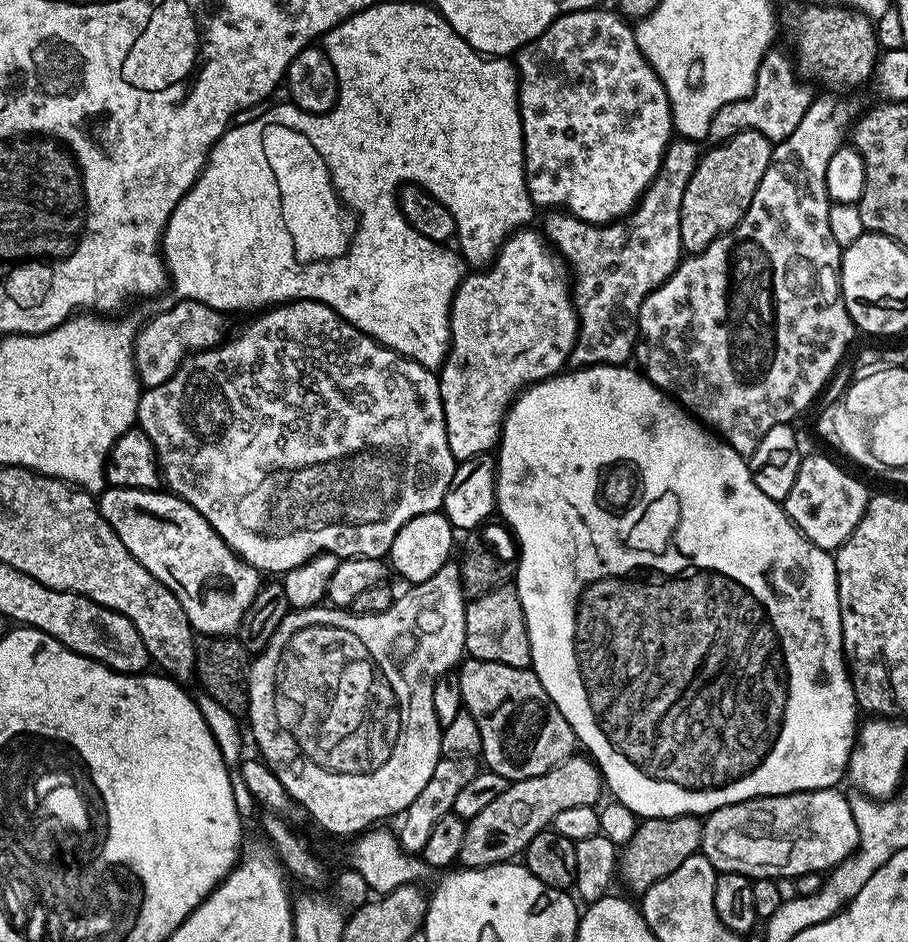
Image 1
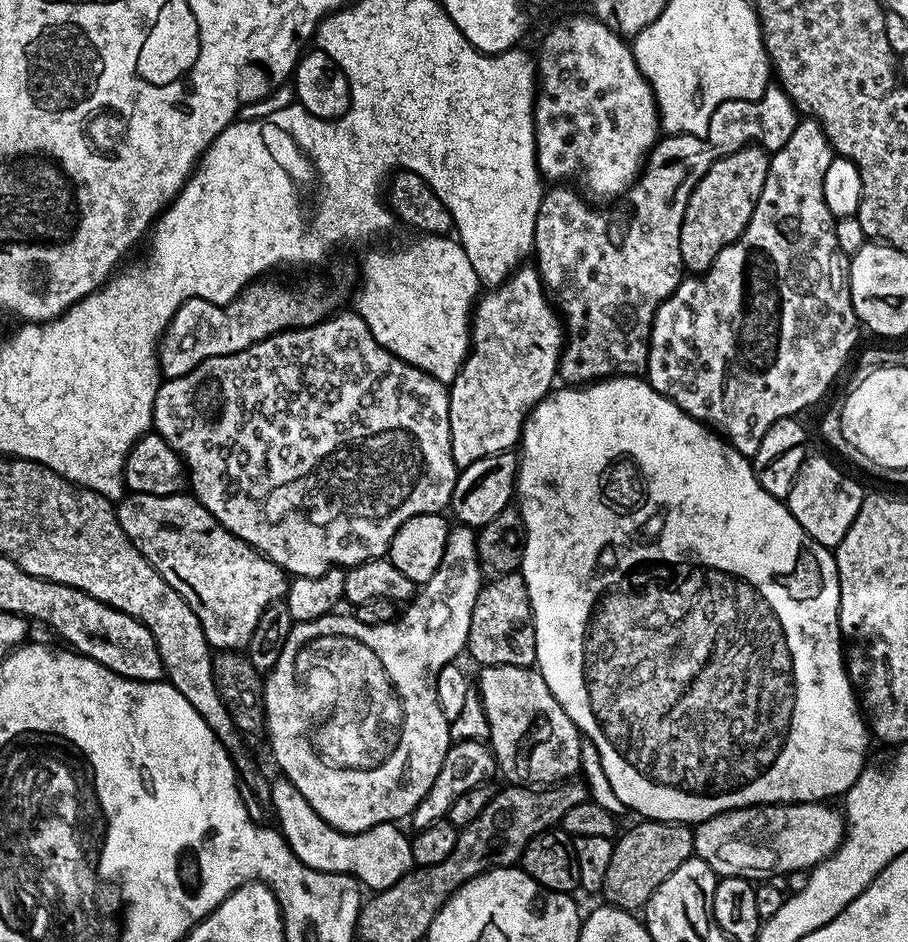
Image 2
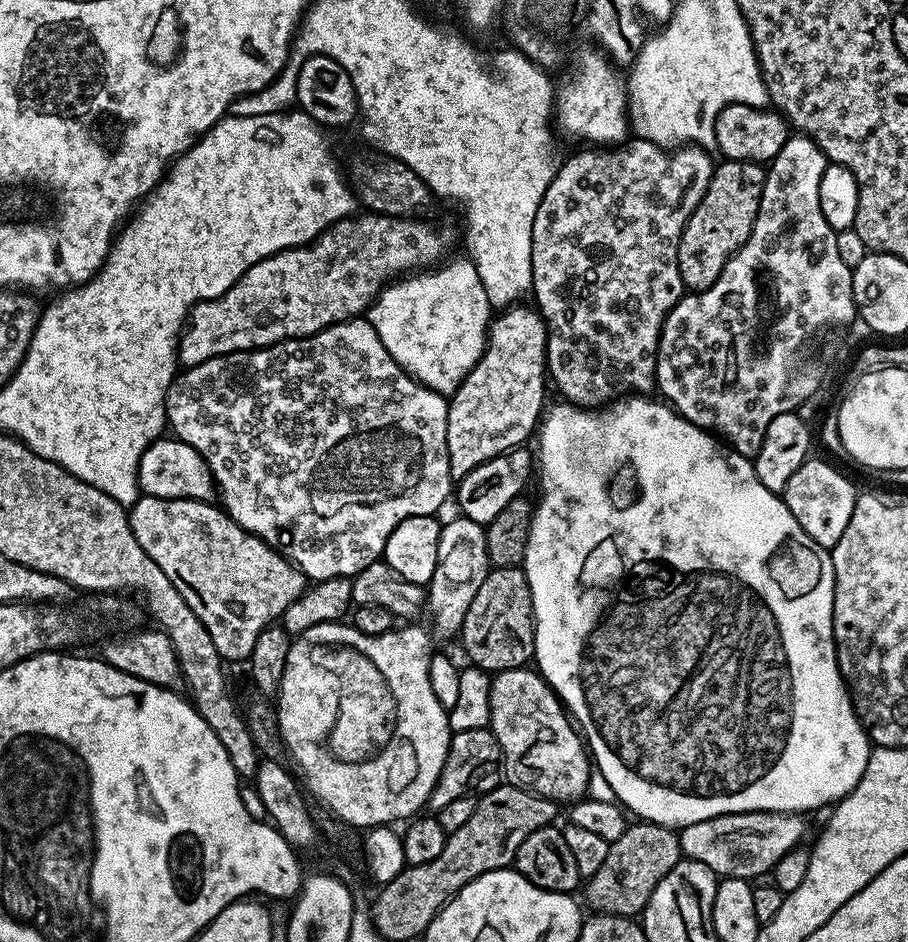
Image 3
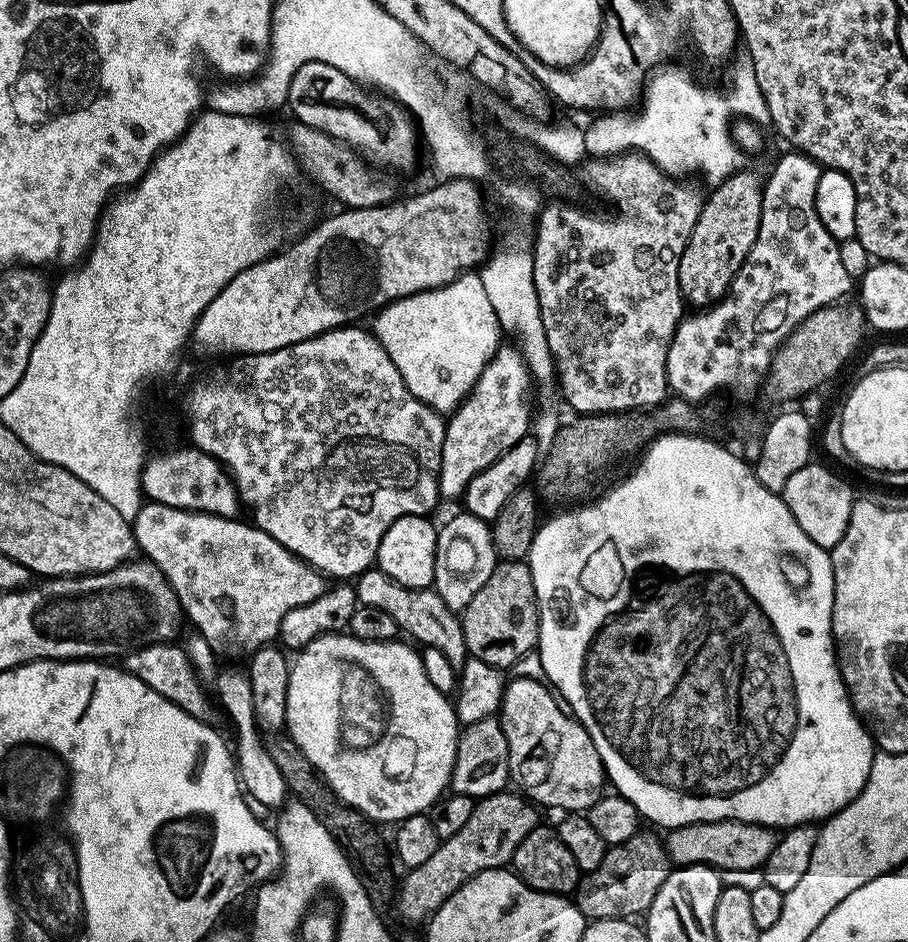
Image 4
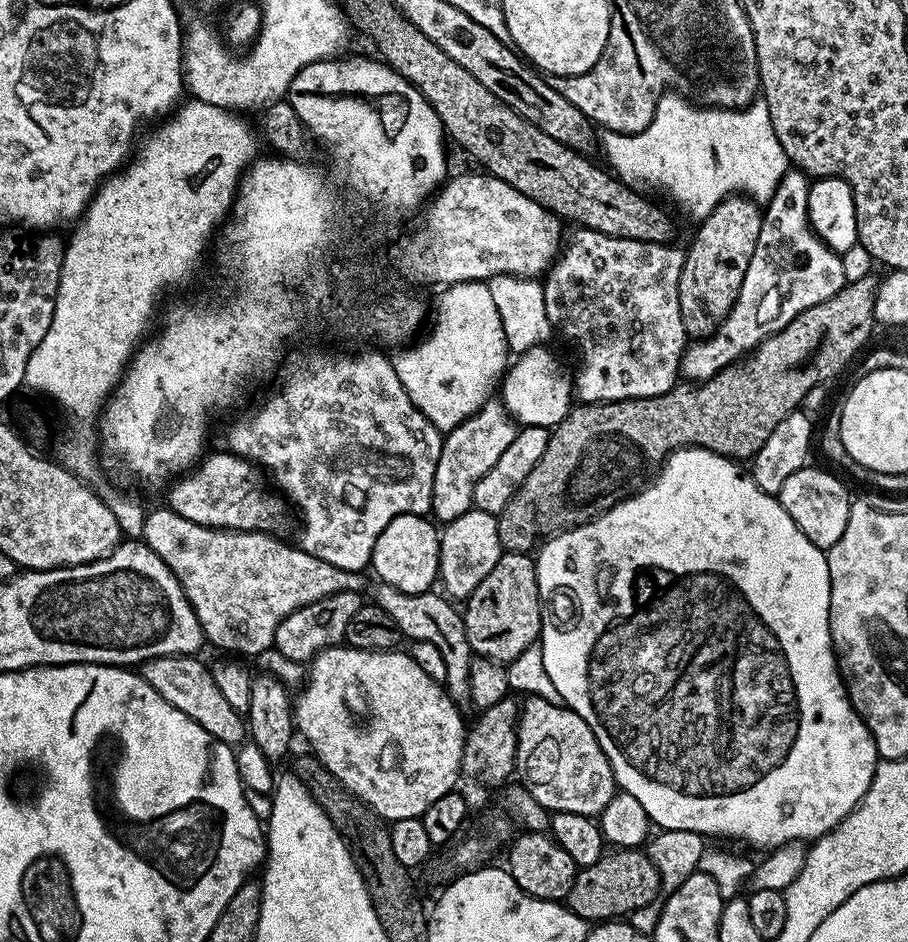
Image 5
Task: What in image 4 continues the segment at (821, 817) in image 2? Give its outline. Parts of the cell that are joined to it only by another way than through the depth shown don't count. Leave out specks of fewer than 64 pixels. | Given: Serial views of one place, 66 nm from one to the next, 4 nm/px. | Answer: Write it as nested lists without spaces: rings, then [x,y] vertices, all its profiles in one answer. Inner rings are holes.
[[[715,820],[701,824],[687,824],[671,829],[663,837],[664,849],[673,865],[706,864],[717,870],[752,871],[763,869],[778,841],[778,836],[771,828],[760,824],[747,824],[741,820]]]

